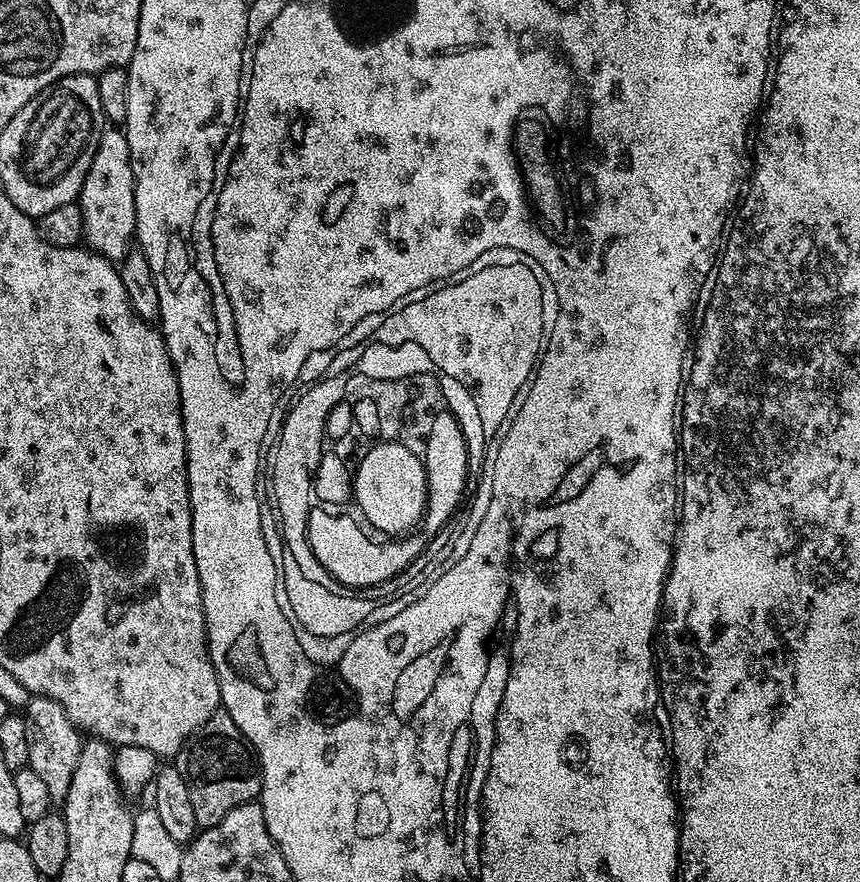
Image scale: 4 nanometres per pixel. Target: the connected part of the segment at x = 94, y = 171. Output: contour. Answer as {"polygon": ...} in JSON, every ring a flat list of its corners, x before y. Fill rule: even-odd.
{"polygon":[[116,126,105,127,100,135,94,162,82,182,78,207,84,227,83,243,99,256,113,262,123,261,134,244,136,211,134,210,134,170,130,162,130,146,123,131]]}

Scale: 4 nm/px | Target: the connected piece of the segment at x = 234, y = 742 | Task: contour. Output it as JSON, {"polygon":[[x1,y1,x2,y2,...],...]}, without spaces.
{"polygon":[[223,710,211,718,184,741,174,757,174,767,186,778,190,802,194,802,197,829,218,826,230,810,253,803,260,795,260,765,242,730,234,726,234,718]]}

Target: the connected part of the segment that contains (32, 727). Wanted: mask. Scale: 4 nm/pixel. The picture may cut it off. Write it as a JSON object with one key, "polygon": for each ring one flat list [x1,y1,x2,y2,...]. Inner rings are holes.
{"polygon":[[32,696,26,705,26,719,28,722,28,741,30,742,30,758,28,767,34,770,34,774,42,777,46,782,46,790,50,790,50,798,54,802,63,802,70,790,70,778,74,778,74,766,78,766,78,754,82,743,81,733,66,718,62,706,45,696]]}

